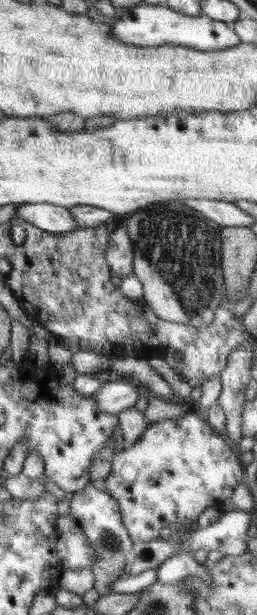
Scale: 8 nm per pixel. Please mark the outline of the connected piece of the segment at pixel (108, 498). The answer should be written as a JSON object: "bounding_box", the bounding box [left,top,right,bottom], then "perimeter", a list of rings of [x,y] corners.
{"bounding_box":[69,481,134,596],"perimeter":[[[90,481],[83,490],[75,491],[70,496],[69,515],[76,518],[90,547],[95,551],[95,564],[91,568],[95,575],[94,589],[100,596],[108,595],[111,592],[110,585],[121,579],[124,567],[128,567],[127,555],[134,544],[123,524],[118,502],[108,492],[99,490]]]}

